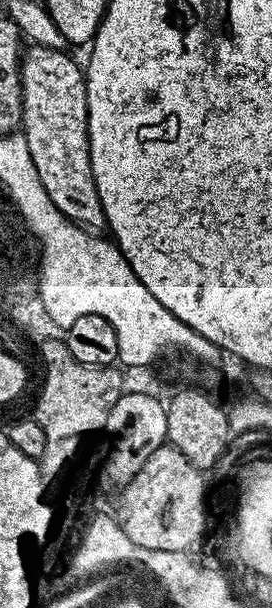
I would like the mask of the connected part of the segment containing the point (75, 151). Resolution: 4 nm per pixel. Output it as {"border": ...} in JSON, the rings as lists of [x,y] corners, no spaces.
{"border":[[[30,45],[20,59],[22,73],[22,121],[20,133],[28,141],[28,153],[32,153],[32,165],[40,173],[40,181],[56,209],[64,213],[76,225],[91,233],[106,227],[104,209],[96,193],[96,181],[92,177],[92,161],[88,149],[88,97],[86,77],[80,63],[65,50]]]}

